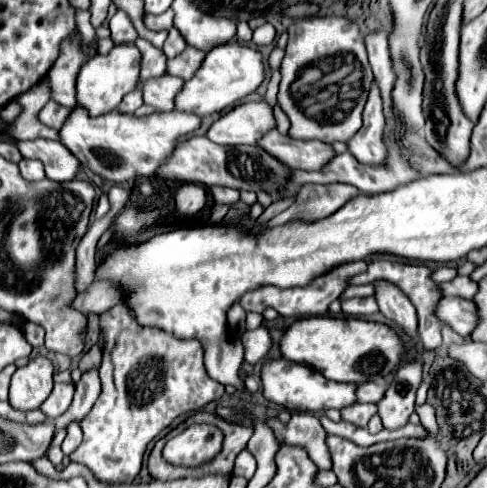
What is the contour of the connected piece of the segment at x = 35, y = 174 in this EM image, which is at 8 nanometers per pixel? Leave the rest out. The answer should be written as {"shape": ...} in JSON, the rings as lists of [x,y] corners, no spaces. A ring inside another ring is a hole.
{"shape":[[[22,159],[22,161],[18,163],[18,167],[20,167],[22,177],[28,179],[28,181],[42,181],[42,179],[46,177],[44,165],[42,165],[42,161],[38,161],[38,159]]]}

